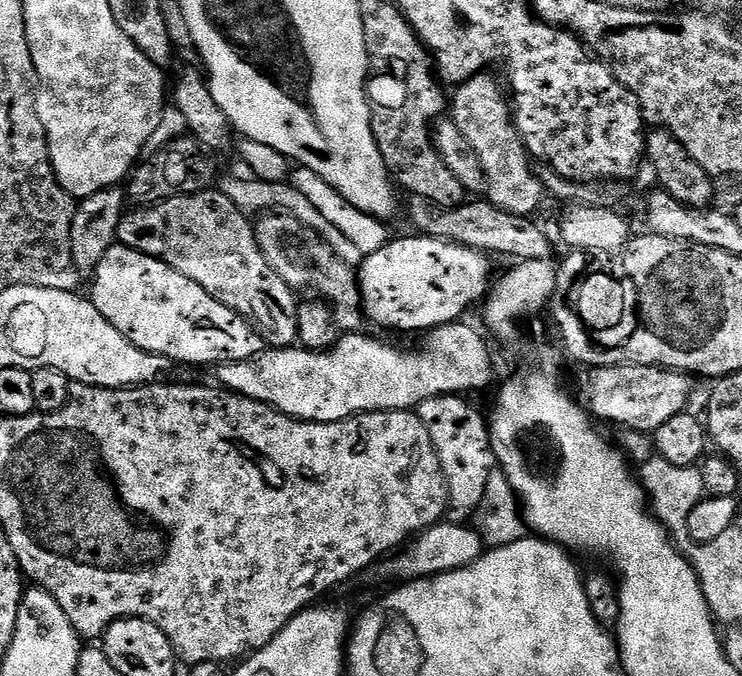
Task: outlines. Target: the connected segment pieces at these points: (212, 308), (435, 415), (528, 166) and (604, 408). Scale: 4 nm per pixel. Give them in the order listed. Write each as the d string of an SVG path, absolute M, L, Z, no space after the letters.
M115 243L96 268L92 280L92 305L129 340L147 352L180 364L229 364L249 360L262 350L262 337L253 325L230 306L218 302L198 282L178 274L166 262Z
M461 395L427 399L416 409L422 418L432 445L439 456L440 468L448 488L449 515L458 520L469 519L481 504L489 474L495 467L495 456L489 446L485 417L470 406Z
M477 74L459 85L450 96L450 119L462 130L466 142L474 146L478 162L482 162L486 198L498 210L506 210L515 216L531 217L540 208L546 197L543 179L532 167L533 161L524 147L524 140L514 123L514 112L510 107L505 89L489 74Z
M641 364L589 368L581 373L579 399L597 421L609 420L612 424L621 424L621 429L649 434L655 434L662 422L689 407L694 384L687 372L671 372L668 368Z

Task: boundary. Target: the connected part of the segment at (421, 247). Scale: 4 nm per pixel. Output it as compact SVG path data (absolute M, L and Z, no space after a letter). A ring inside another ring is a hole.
M411 234L401 240L389 239L387 246L377 252L367 253L358 264L360 298L365 317L380 328L397 328L400 332L427 333L443 324L454 324L471 304L479 305L490 286L488 275L492 272L493 261L485 253L451 244L438 238Z

